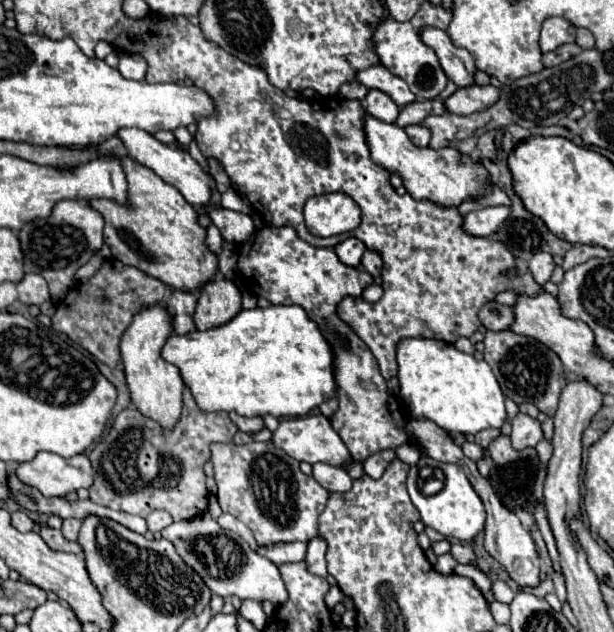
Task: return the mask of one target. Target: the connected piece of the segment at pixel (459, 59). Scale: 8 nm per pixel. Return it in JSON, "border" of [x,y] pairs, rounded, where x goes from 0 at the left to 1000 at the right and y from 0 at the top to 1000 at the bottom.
{"border":[[[700,41],[691,44],[687,66],[697,70],[700,76],[707,76],[730,127],[736,127],[746,139],[759,139],[759,136],[772,133],[775,104],[772,104],[769,89],[762,85],[762,79],[743,76],[723,47],[700,44]]]}

